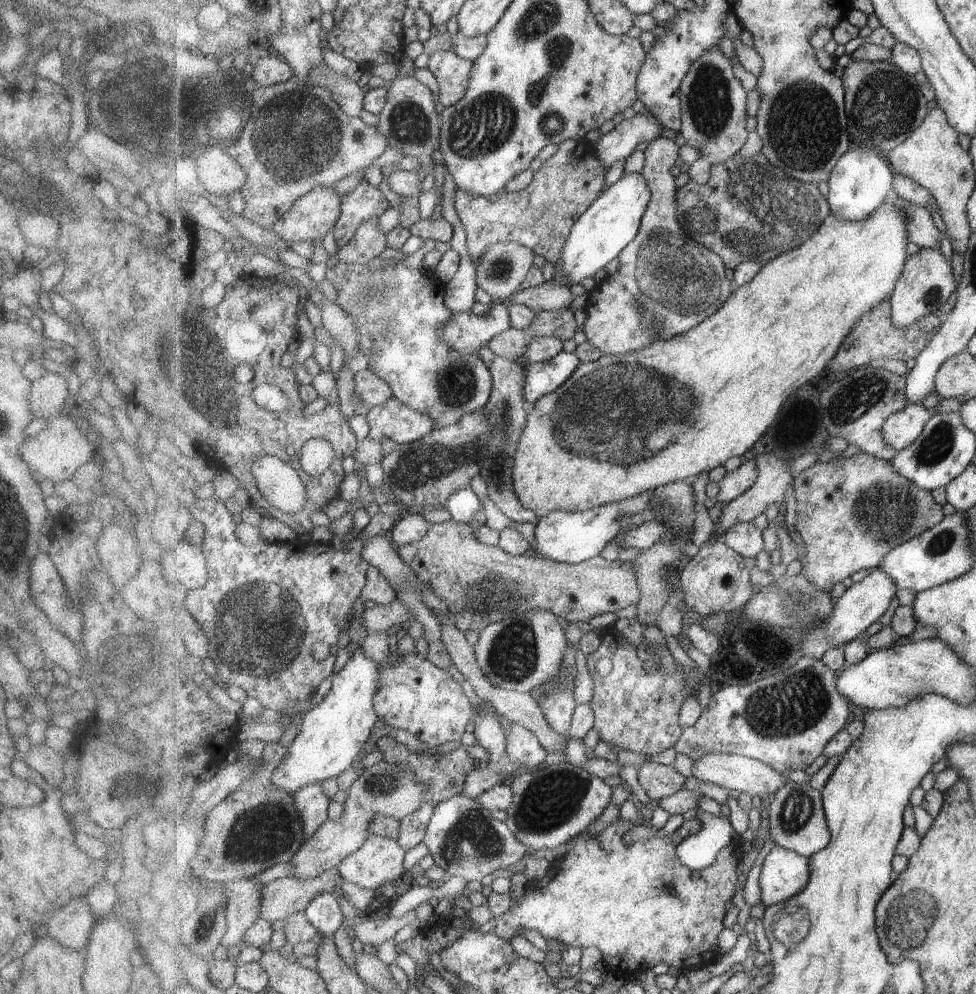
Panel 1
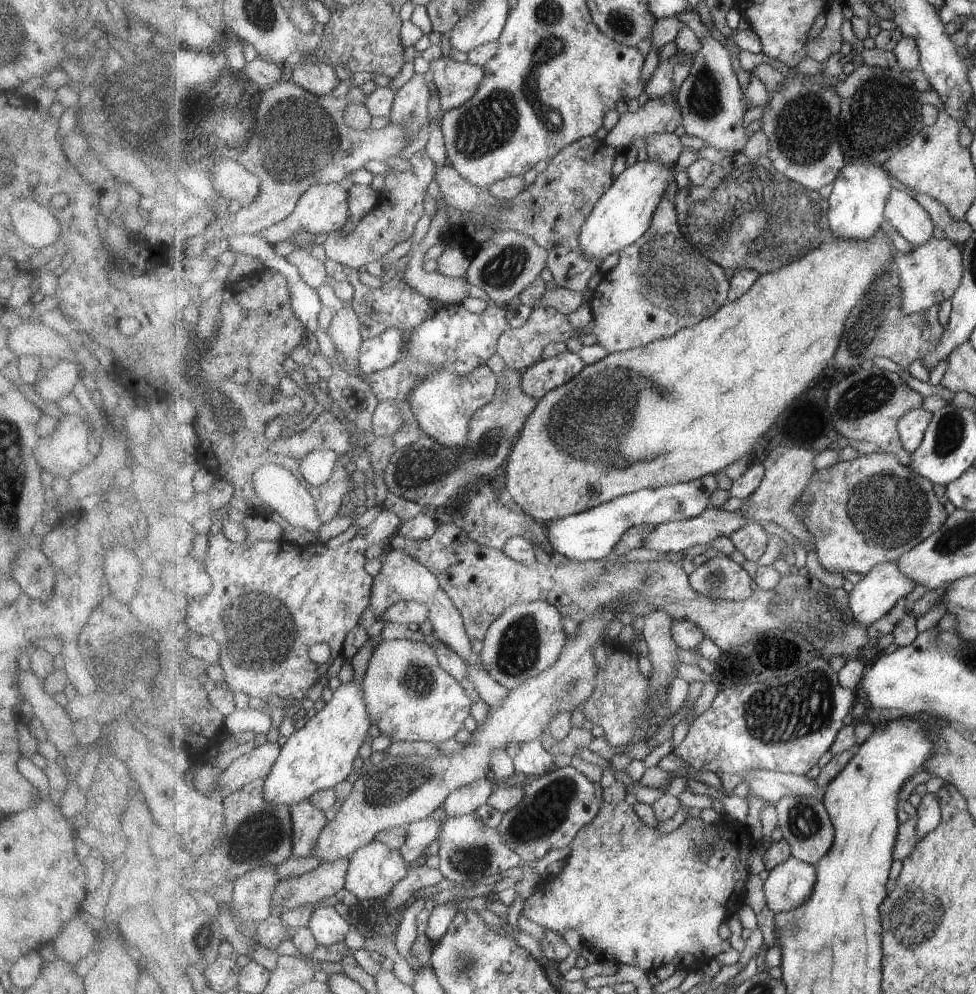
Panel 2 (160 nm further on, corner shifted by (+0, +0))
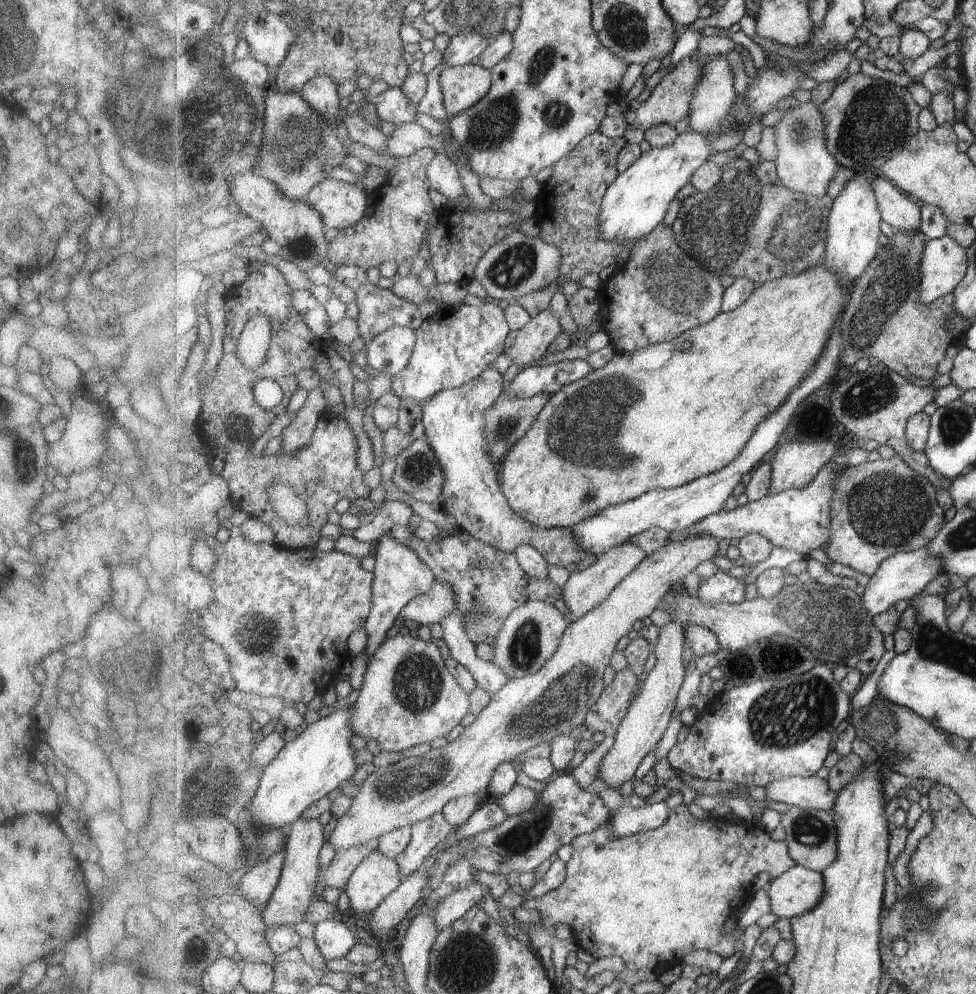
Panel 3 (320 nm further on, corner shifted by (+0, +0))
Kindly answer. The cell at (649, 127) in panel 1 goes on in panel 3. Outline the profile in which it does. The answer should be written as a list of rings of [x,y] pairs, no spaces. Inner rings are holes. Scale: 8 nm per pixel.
[[[695,51],[692,55],[684,58],[668,74],[665,74],[651,92],[650,97],[640,103],[637,111],[631,112],[627,110],[625,114],[627,128],[637,127],[646,131],[648,128],[660,124],[672,124],[675,126],[679,120],[688,118],[692,111],[692,100],[697,85],[700,83],[704,73],[706,58],[709,58],[709,56],[701,56]]]

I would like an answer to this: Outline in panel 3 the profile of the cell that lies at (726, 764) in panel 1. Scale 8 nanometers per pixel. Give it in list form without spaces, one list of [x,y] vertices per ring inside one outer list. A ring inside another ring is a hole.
[[[816,775],[814,777],[789,777],[776,780],[768,784],[765,792],[769,800],[785,802],[789,806],[802,809],[817,809],[835,814],[834,810],[837,802],[837,793],[829,786],[828,780],[821,779]]]

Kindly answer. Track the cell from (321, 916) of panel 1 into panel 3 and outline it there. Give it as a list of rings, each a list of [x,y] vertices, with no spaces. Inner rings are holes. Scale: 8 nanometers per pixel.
[[[335,918],[316,925],[313,938],[326,960],[335,960],[346,958],[360,941],[360,933],[351,932],[340,918]]]

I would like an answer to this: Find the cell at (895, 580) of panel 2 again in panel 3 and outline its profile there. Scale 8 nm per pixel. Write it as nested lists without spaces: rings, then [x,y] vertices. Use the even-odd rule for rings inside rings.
[[[929,547],[897,553],[884,560],[879,570],[871,577],[871,582],[865,587],[862,595],[865,608],[868,609],[871,616],[877,616],[899,601],[911,602],[917,594],[921,594],[927,588],[931,580],[941,576],[941,573],[945,573],[943,561],[930,553]]]

